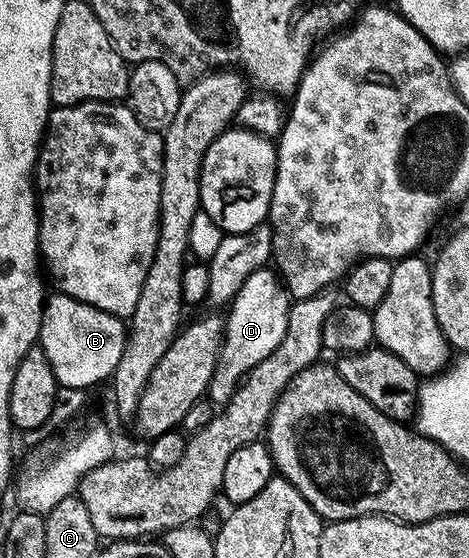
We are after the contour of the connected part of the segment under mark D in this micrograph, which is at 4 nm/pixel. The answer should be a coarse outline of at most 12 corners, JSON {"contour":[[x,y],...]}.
{"contour":[[276,273],[249,276],[230,303],[206,395],[230,402],[281,344],[291,300]]}

